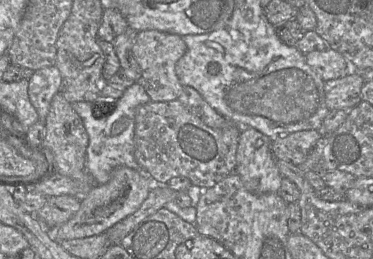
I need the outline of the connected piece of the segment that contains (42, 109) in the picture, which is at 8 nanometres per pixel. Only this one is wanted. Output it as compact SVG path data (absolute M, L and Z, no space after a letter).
M55 65L33 72L29 79L28 94L40 120L46 119L52 98L61 88L62 76Z

